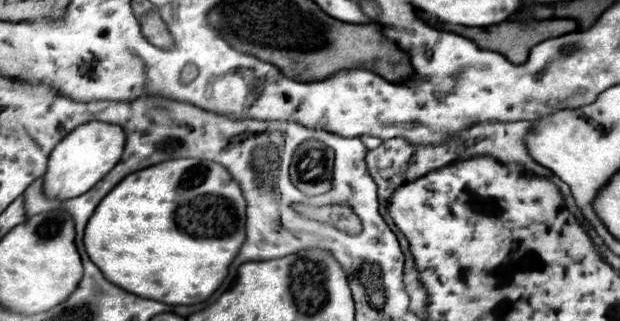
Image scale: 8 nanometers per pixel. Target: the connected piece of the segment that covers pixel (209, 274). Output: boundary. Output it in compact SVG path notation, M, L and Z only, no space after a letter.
M170 159L170 161L146 167L142 171L136 171L136 173L124 177L124 181L120 181L120 185L116 185L116 189L112 189L112 193L108 193L104 197L104 201L100 201L100 205L96 207L96 213L90 217L90 221L84 229L84 247L86 247L88 257L104 273L104 277L108 277L108 281L126 289L128 293L142 295L146 299L154 299L154 301L160 301L160 303L166 303L166 305L190 305L198 299L208 299L226 279L228 267L234 261L234 257L238 255L238 251L244 243L244 237L246 237L244 221L246 221L246 201L244 201L244 195L242 195L242 187L228 173L228 169L222 169L222 165L218 165L214 161Z

